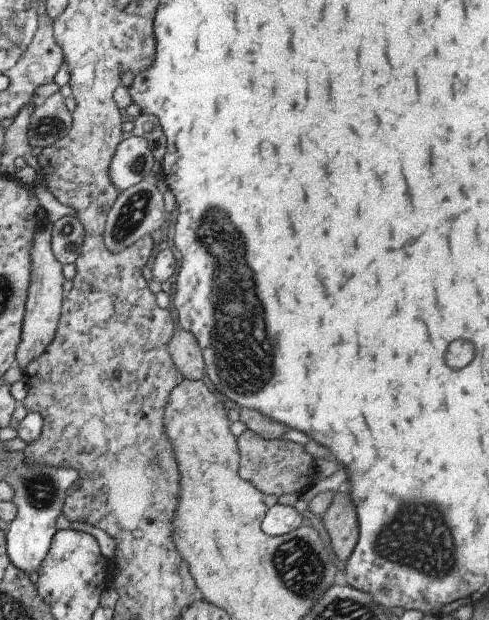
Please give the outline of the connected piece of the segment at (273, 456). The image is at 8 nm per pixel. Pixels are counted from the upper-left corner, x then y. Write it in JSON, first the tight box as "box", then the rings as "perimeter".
{"box":[236,429,318,497],"perimeter":[[[247,429],[236,439],[240,452],[239,476],[265,495],[275,494],[279,497],[287,493],[302,494],[318,479],[315,459],[299,443],[283,438],[261,438],[251,429]]]}

